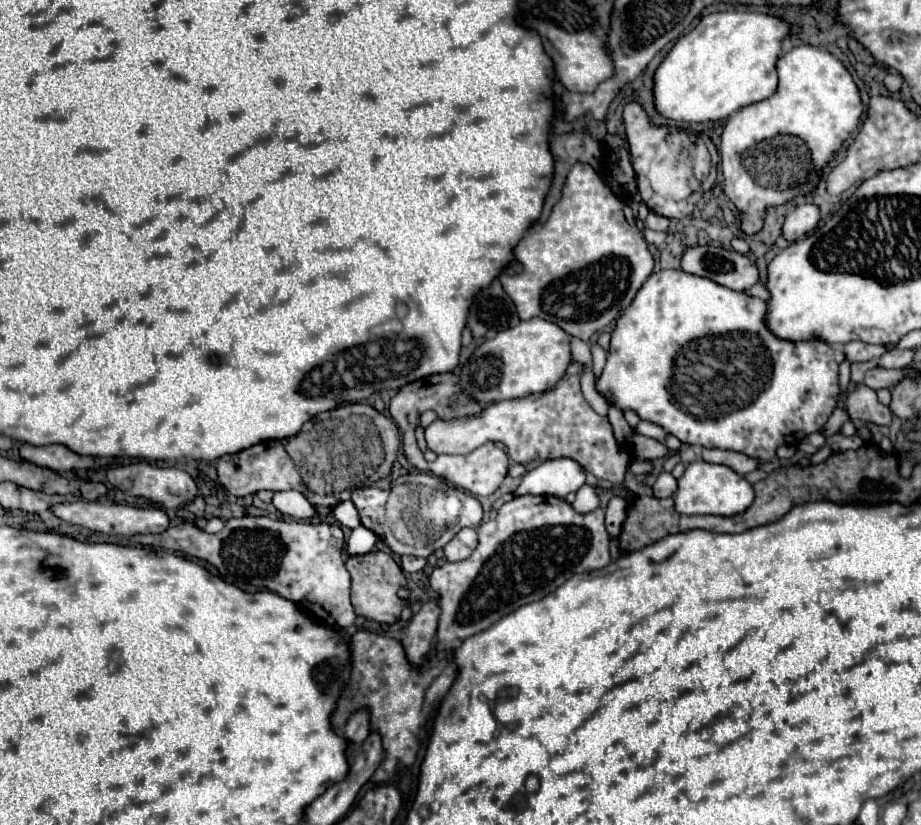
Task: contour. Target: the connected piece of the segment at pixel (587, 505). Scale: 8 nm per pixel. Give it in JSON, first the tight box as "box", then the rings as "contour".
{"box":[573,485,599,513],"contour":[[[583,485],[579,491],[577,491],[577,499],[573,501],[573,509],[577,511],[577,513],[591,513],[593,509],[597,509],[599,507],[599,495],[597,495],[597,491],[595,491],[595,487],[591,487],[591,485]]]}

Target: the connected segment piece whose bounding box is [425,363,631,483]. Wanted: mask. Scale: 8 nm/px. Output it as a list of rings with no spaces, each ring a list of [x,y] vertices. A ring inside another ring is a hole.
[[[573,363],[561,381],[555,385],[555,405],[557,405],[557,419],[555,409],[547,409],[547,393],[535,395],[535,401],[527,399],[505,399],[489,403],[481,413],[457,419],[435,419],[427,429],[427,445],[435,453],[459,453],[465,455],[479,445],[493,441],[507,445],[509,457],[515,463],[527,465],[531,461],[547,461],[557,457],[571,457],[575,459],[585,471],[593,473],[597,479],[607,479],[611,483],[621,483],[627,465],[629,465],[629,451],[621,449],[613,437],[613,427],[607,417],[597,415],[591,405],[583,399],[581,387],[581,367]],[[559,413],[563,415],[559,419]],[[553,421],[553,425],[551,425]]]

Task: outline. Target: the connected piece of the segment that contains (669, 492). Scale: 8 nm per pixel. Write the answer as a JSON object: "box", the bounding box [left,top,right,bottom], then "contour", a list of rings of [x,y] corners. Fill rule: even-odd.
{"box":[653,473,677,497],"contour":[[[661,473],[659,477],[657,477],[657,481],[655,481],[655,485],[653,485],[653,495],[655,497],[673,497],[675,495],[675,491],[677,491],[677,481],[675,481],[675,477],[671,475],[671,473]]]}

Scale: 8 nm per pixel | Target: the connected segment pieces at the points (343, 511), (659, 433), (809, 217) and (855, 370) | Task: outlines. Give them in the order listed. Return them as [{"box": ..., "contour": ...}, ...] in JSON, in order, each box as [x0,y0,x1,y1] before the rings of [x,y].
[{"box":[333,501,361,529],"contour":[[[343,501],[339,503],[337,507],[333,507],[333,517],[343,525],[343,527],[349,527],[349,529],[355,529],[357,525],[361,525],[359,521],[359,513],[355,509],[355,505],[351,501]]]},{"box":[637,421,667,441],"contour":[[[641,421],[641,423],[637,425],[637,433],[645,435],[645,437],[651,437],[651,439],[657,439],[657,441],[663,441],[665,435],[667,435],[667,431],[665,431],[663,427],[653,425],[653,423],[649,423],[649,421]]]},{"box":[783,203,821,241],"contour":[[[805,203],[795,207],[791,213],[787,213],[783,223],[783,235],[789,241],[797,241],[803,235],[807,235],[821,219],[821,211],[815,203]]]},{"box":[851,361,873,383],"contour":[[[867,361],[867,363],[853,363],[853,365],[851,365],[851,381],[853,381],[853,383],[863,381],[865,371],[871,369],[871,367],[873,367],[873,361]]]}]

